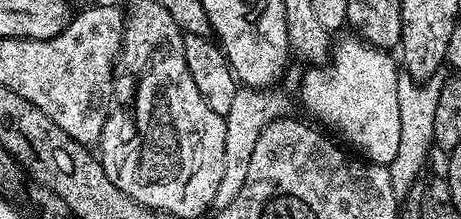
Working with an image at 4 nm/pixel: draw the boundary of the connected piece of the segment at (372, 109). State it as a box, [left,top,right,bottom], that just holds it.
[301,36,399,166]

